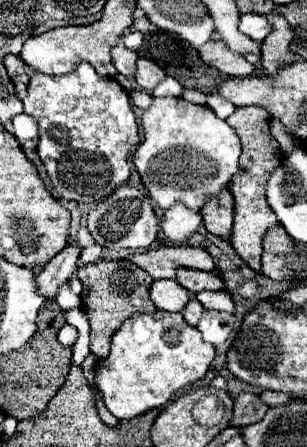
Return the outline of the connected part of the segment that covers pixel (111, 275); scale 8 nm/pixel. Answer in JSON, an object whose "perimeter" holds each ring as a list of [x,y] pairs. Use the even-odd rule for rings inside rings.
{"perimeter":[[[95,261],[87,267],[79,267],[79,279],[83,281],[83,311],[87,313],[91,323],[91,351],[97,355],[97,359],[107,357],[111,337],[125,319],[129,319],[135,311],[157,311],[153,301],[149,299],[149,287],[153,285],[151,275],[131,261]]]}

